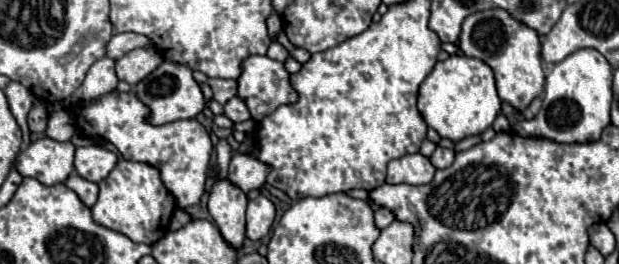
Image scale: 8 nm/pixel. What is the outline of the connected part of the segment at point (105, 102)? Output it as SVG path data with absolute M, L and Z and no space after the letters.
M115 89L95 99L93 103L85 105L77 113L75 123L79 133L87 135L89 139L111 141L119 149L123 159L143 161L157 167L161 171L161 179L165 187L177 199L177 205L181 209L197 205L205 193L207 169L209 169L209 159L213 151L209 133L197 119L153 125L149 123L149 117L151 117L151 109L137 97L135 91L121 93Z

